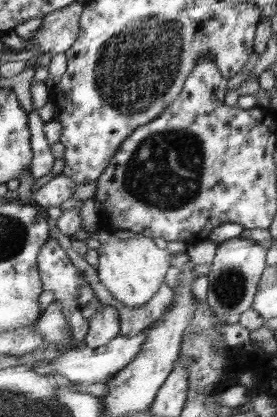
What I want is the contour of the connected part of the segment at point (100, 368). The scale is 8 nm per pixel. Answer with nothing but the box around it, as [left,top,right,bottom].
[29,319,159,385]

